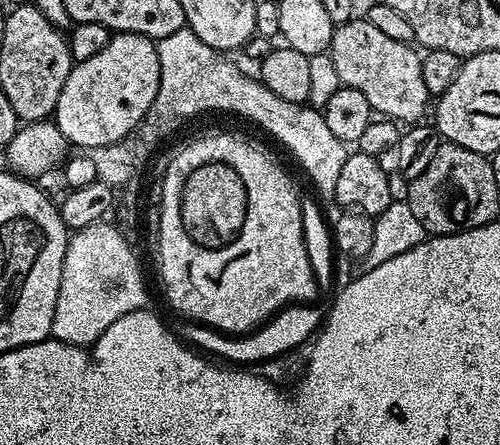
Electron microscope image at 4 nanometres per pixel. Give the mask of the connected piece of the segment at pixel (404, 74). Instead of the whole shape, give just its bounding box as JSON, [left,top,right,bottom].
[329,18,429,126]

